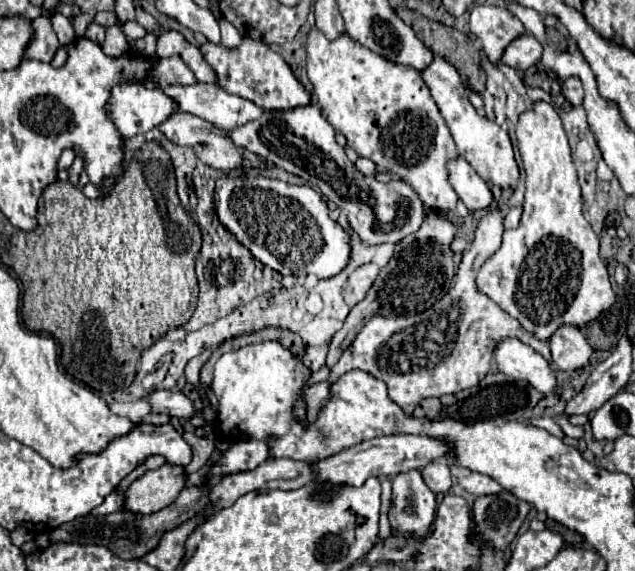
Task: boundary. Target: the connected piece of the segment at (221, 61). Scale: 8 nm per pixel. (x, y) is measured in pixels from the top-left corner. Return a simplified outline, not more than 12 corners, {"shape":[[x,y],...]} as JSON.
{"shape":[[204,43],[218,85],[266,111],[312,105],[280,53]]}

